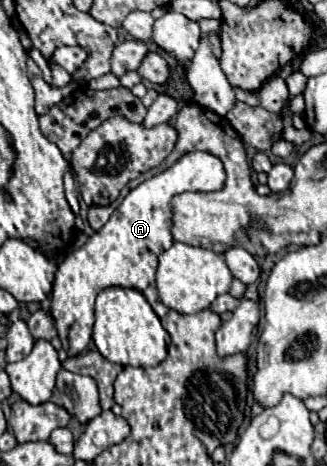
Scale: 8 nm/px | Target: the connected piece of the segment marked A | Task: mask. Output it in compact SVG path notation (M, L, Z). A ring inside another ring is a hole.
M199 150L187 152L171 168L133 188L99 232L95 232L79 250L65 254L51 290L51 312L57 308L63 310L61 316L75 316L75 322L67 332L69 356L77 356L91 341L93 304L103 288L123 286L145 290L155 282L157 258L175 242L171 236L171 198L183 192L215 192L223 188L225 180L223 162L215 154Z

